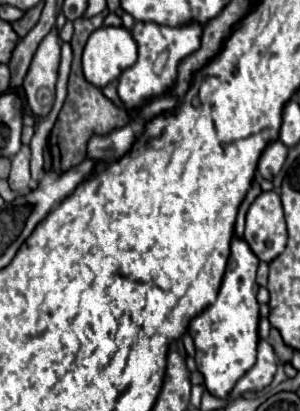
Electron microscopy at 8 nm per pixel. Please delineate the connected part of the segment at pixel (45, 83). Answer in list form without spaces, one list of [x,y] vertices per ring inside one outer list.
[[[53,28],[39,44],[33,62],[29,66],[29,72],[23,80],[23,92],[27,106],[33,110],[33,114],[45,118],[55,100],[55,82],[57,82],[57,70],[61,60],[61,44],[59,44],[59,30]]]

